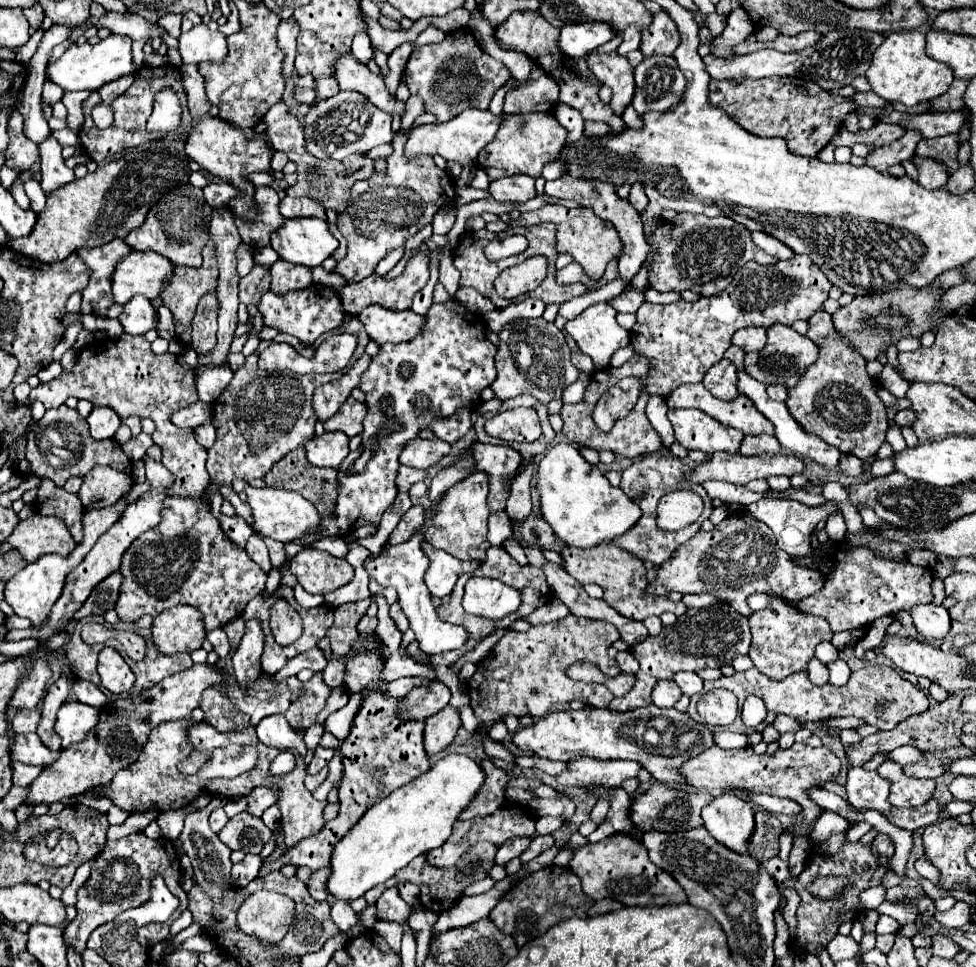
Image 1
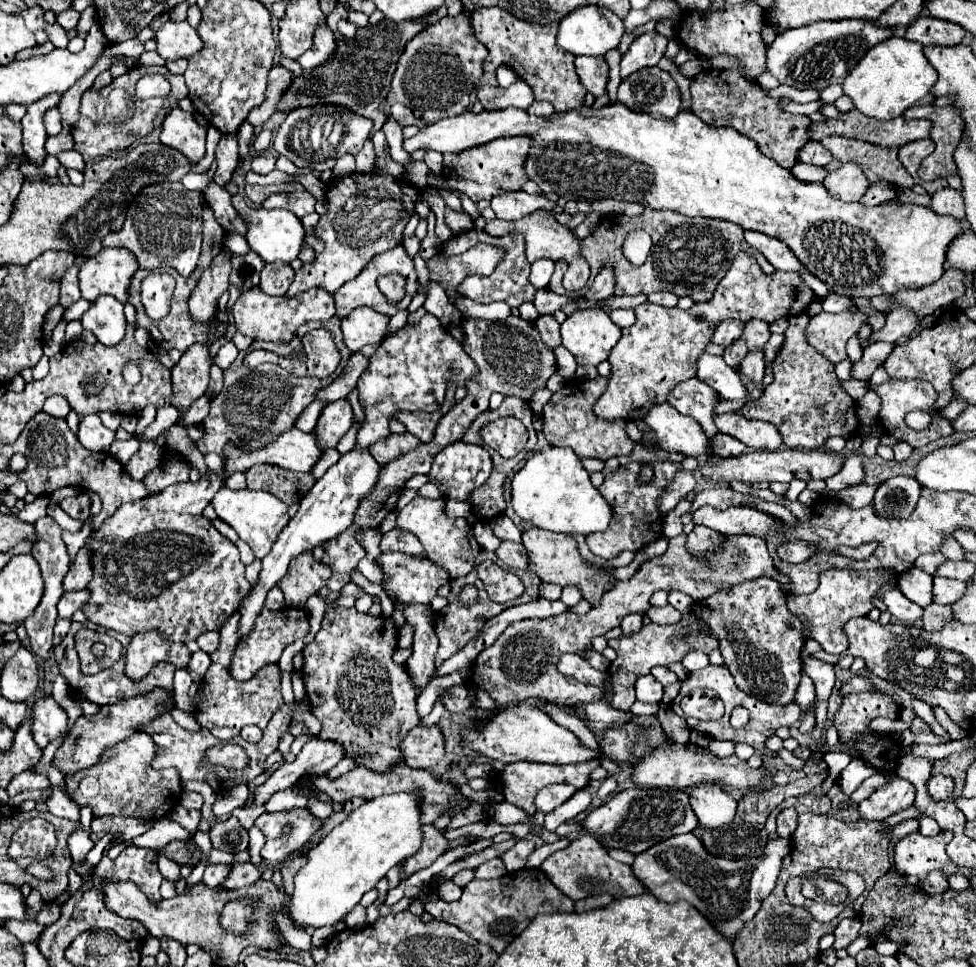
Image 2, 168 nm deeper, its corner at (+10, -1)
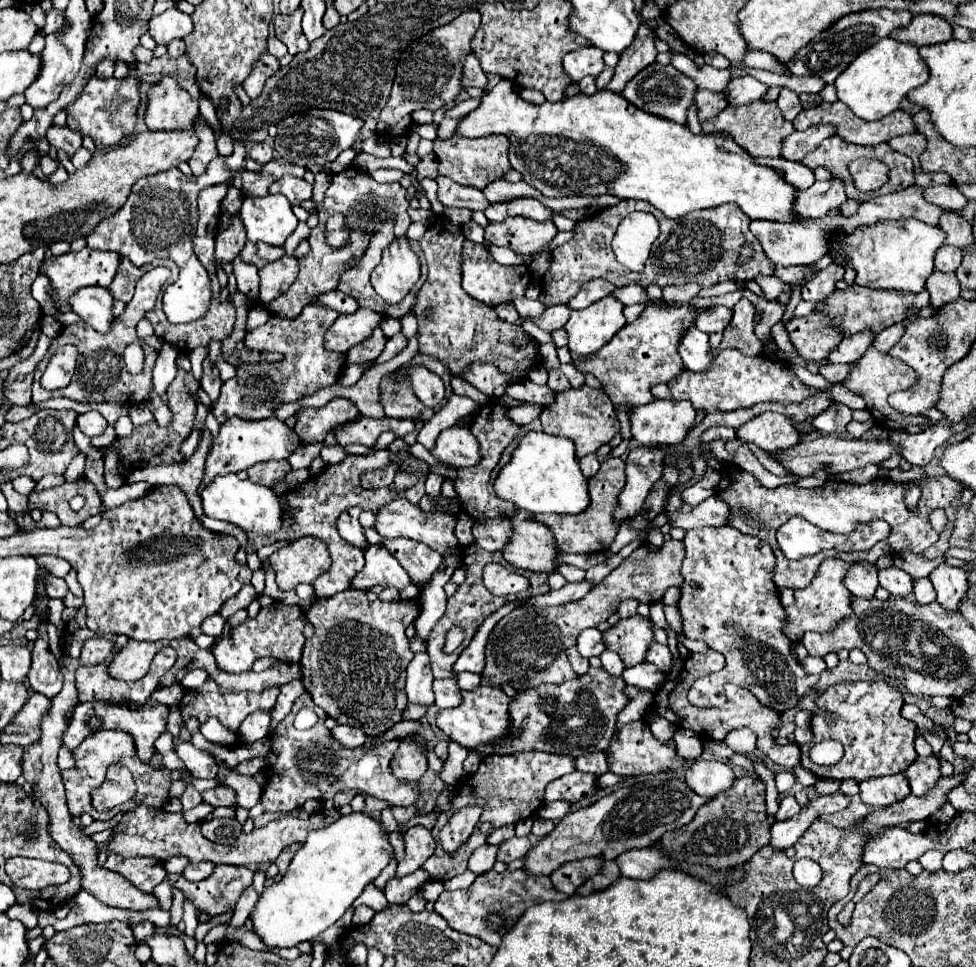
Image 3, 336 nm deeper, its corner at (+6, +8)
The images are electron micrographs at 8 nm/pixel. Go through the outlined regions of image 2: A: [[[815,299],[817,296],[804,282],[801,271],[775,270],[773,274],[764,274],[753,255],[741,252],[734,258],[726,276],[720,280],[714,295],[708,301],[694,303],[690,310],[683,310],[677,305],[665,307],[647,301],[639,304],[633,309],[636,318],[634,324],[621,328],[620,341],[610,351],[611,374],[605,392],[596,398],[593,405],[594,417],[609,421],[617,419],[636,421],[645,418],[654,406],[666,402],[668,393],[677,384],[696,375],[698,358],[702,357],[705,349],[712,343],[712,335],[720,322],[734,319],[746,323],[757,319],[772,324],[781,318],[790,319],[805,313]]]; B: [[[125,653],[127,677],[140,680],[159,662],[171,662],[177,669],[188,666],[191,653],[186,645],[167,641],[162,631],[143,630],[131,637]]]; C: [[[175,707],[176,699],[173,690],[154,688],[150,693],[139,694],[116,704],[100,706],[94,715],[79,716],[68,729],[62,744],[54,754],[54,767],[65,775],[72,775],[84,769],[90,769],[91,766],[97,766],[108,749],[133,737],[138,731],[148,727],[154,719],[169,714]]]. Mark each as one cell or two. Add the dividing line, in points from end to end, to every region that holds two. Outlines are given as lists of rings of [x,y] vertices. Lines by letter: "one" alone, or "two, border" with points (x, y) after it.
A: one
B: one
C: one

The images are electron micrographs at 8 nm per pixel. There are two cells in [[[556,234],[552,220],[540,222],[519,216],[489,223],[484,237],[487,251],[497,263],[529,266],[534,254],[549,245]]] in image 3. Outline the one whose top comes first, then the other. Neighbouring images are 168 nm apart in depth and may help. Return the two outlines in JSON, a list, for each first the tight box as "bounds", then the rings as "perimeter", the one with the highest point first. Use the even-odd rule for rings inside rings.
[{"bounds":[485,217,557,257],"perimeter":[[[507,217],[501,223],[489,223],[485,228],[485,244],[507,247],[519,255],[533,257],[537,251],[549,245],[557,229],[548,221],[533,221],[522,217]]]},{"bounds":[487,244,532,266],"perimeter":[[[487,244],[487,251],[491,253],[491,257],[494,261],[506,266],[529,266],[532,261],[531,256],[519,255],[519,253],[514,253],[512,249],[507,249],[507,247],[497,247],[497,245]]]}]

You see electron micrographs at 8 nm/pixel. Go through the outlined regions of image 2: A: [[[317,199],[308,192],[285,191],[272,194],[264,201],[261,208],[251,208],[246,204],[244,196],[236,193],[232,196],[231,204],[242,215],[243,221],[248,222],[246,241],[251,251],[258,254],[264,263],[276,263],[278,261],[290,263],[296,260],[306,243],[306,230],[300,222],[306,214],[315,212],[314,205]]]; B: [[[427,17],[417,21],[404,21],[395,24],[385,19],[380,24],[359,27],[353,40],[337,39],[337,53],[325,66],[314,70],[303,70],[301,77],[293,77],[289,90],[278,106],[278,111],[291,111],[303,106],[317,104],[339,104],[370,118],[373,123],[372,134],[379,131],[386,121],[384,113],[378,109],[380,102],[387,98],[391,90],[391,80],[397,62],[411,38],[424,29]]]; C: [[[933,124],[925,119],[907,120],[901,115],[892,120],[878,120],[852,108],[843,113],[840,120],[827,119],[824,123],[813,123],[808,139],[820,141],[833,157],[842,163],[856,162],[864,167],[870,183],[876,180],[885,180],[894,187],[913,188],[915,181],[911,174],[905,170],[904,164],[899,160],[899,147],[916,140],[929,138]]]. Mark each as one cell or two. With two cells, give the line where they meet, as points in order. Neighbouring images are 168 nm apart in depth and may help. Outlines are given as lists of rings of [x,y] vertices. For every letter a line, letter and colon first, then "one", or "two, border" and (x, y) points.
A: two, border (262, 207), (268, 209), (288, 209), (300, 218)
B: one
C: two, border (818, 140), (830, 133), (840, 133), (847, 137), (872, 141), (882, 146), (898, 147)

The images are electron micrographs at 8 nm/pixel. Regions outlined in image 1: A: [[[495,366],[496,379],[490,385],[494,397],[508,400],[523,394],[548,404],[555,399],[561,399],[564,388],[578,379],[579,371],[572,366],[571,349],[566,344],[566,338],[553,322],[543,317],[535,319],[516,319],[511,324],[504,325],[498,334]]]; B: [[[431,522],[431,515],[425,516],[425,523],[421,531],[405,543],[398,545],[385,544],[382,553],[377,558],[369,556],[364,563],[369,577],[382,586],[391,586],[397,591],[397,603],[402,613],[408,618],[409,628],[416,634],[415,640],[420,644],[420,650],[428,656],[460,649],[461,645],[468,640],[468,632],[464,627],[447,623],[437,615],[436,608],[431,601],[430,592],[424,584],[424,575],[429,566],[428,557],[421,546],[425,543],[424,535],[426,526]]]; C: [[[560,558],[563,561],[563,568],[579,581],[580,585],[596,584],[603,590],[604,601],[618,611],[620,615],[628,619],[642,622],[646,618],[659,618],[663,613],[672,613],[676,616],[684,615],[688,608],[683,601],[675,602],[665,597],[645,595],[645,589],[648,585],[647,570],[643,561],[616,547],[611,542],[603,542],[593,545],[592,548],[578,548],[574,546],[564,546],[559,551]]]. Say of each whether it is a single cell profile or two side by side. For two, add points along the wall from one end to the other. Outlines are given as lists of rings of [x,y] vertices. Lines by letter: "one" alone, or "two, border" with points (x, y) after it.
A: one
B: one
C: one

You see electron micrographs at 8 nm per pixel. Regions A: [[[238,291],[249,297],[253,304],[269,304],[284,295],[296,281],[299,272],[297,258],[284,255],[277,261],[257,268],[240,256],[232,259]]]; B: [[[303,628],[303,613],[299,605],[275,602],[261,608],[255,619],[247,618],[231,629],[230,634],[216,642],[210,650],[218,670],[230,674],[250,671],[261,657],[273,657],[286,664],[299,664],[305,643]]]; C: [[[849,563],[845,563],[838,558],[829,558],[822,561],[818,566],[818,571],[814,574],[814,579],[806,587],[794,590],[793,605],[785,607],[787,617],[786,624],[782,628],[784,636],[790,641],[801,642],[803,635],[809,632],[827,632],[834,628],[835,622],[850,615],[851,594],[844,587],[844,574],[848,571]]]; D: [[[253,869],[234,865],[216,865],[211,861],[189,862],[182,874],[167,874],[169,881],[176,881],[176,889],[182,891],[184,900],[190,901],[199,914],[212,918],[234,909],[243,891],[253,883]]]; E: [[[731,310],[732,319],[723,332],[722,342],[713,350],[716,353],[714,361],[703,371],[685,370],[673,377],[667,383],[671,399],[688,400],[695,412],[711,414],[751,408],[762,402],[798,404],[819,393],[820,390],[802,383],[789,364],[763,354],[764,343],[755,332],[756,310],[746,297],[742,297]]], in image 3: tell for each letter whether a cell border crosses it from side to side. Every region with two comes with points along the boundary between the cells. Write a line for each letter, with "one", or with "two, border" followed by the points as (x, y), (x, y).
A: two, border (258, 268), (258, 300), (261, 303)
B: one
C: one
D: two, border (216, 865), (209, 875), (201, 880), (191, 881), (181, 875)
E: two, border (716, 353), (726, 348), (735, 348), (747, 355), (762, 354)

